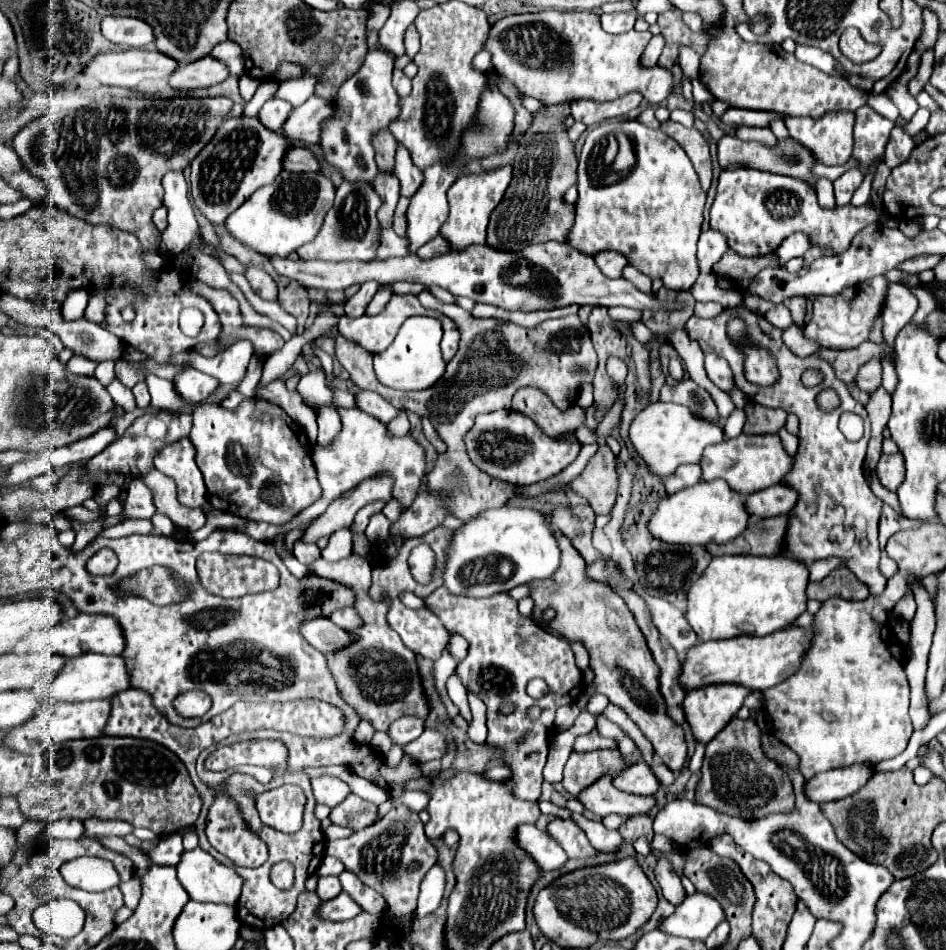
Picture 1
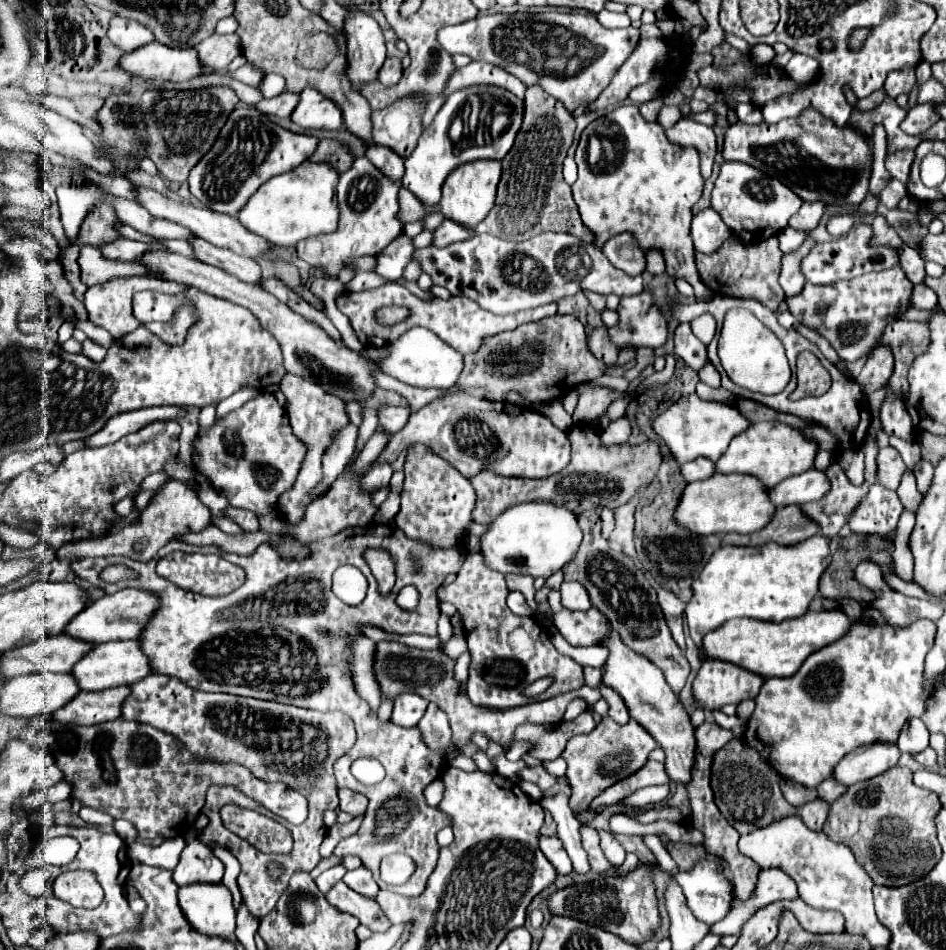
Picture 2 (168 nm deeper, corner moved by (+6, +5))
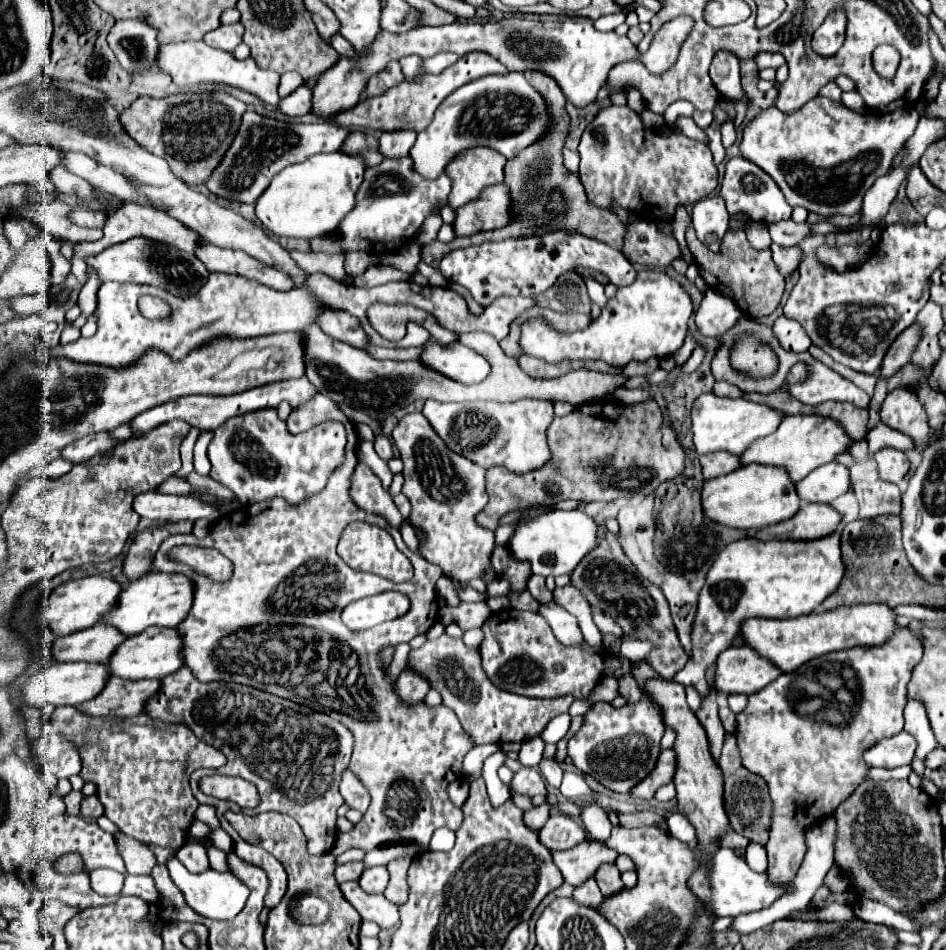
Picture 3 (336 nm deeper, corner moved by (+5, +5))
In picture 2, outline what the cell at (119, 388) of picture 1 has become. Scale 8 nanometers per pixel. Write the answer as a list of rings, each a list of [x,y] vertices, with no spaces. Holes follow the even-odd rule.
[[[87,338],[86,341],[82,343],[82,353],[92,361],[99,363],[106,356],[107,350]]]

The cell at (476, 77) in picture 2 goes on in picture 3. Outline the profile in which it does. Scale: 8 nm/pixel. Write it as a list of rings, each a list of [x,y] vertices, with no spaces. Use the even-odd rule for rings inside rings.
[[[471,51],[469,55],[463,55],[455,65],[447,67],[443,73],[439,73],[439,75],[425,75],[423,83],[407,83],[407,81],[403,81],[401,85],[393,87],[391,91],[387,91],[387,93],[383,93],[383,95],[379,95],[379,97],[361,99],[353,109],[341,111],[341,113],[333,115],[333,117],[327,119],[327,121],[335,123],[335,125],[341,125],[341,127],[347,127],[347,129],[379,129],[379,131],[395,131],[395,127],[415,127],[415,131],[423,131],[423,127],[427,127],[427,125],[431,123],[435,109],[439,107],[439,103],[441,103],[447,95],[451,95],[451,93],[453,93],[455,89],[459,89],[461,85],[465,85],[465,83],[469,83],[469,81],[473,81],[473,79],[479,79],[481,75],[491,75],[491,73],[493,73],[493,75],[505,75],[507,69],[505,69],[493,55],[489,55],[489,53]]]

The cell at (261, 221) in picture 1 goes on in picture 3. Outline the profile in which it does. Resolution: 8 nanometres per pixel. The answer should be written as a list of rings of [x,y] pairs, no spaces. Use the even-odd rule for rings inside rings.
[[[319,153],[311,159],[285,167],[255,203],[261,223],[275,235],[285,237],[323,237],[337,229],[343,217],[355,207],[355,195],[363,183],[367,163],[363,157],[337,153]]]

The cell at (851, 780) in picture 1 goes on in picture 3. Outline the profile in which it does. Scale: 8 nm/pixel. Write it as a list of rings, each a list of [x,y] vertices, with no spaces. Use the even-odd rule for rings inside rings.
[[[901,731],[889,739],[879,741],[865,753],[865,763],[869,767],[883,767],[895,769],[901,765],[909,765],[913,761],[917,749],[917,741],[907,731]]]

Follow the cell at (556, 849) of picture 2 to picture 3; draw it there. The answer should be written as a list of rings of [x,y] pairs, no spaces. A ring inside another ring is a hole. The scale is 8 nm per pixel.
[[[599,841],[579,843],[579,847],[573,847],[571,851],[557,851],[557,853],[553,851],[555,865],[561,869],[563,879],[573,887],[579,887],[587,879],[595,877],[597,869],[603,863],[615,865],[617,857],[619,853],[615,849]]]

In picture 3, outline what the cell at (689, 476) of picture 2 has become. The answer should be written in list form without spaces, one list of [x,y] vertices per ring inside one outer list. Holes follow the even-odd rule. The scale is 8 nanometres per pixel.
[[[717,451],[717,453],[709,453],[709,455],[701,455],[701,467],[703,467],[705,479],[727,475],[727,473],[739,469],[739,465],[741,465],[739,455],[733,455],[729,451]]]

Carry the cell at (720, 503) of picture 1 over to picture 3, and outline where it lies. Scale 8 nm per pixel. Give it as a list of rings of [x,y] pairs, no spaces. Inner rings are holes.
[[[749,463],[737,471],[705,481],[703,485],[703,511],[707,517],[735,529],[761,529],[791,519],[801,507],[795,483],[789,479],[785,467]]]

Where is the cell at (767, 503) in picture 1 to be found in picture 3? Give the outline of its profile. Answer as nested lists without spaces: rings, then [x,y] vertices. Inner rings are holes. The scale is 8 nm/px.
[[[827,463],[815,469],[807,479],[795,483],[799,497],[807,503],[831,503],[851,489],[851,475],[843,463]]]

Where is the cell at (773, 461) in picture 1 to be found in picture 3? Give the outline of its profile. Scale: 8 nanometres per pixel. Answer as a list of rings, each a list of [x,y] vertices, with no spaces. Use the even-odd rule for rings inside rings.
[[[787,415],[783,419],[783,425],[779,429],[759,441],[755,441],[743,455],[741,463],[771,463],[771,465],[783,465],[787,467],[791,479],[797,483],[805,479],[811,471],[817,467],[831,463],[837,459],[837,455],[849,451],[853,445],[853,439],[847,435],[847,431],[841,427],[839,421],[831,417],[821,415]]]

